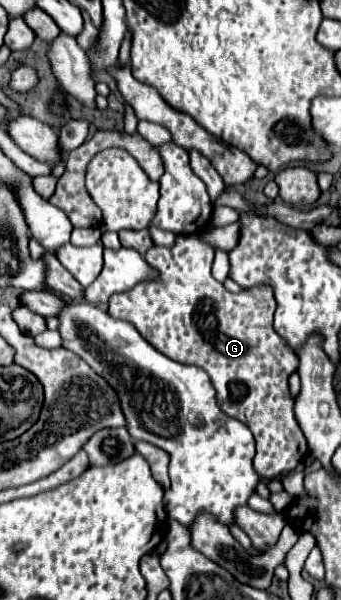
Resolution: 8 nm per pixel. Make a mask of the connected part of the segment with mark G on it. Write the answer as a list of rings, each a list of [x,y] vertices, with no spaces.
[[[178,234],[173,248],[154,245],[147,250],[145,260],[159,272],[159,276],[149,282],[141,282],[141,286],[135,286],[129,292],[113,294],[113,298],[109,298],[109,314],[113,318],[129,320],[149,344],[171,360],[203,368],[217,390],[221,410],[243,422],[253,432],[256,442],[253,467],[257,474],[265,480],[281,478],[283,474],[299,468],[301,460],[309,454],[307,440],[293,414],[293,398],[287,384],[289,376],[297,370],[299,356],[293,348],[289,348],[285,338],[273,330],[275,298],[271,286],[253,286],[241,290],[239,294],[231,294],[211,276],[213,254],[213,248],[197,234]]]

